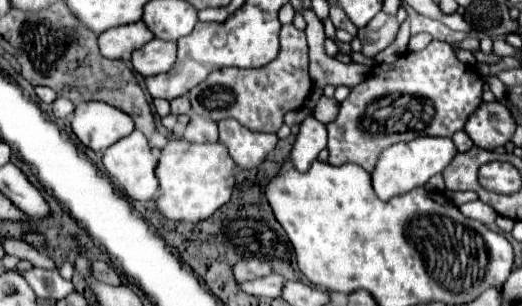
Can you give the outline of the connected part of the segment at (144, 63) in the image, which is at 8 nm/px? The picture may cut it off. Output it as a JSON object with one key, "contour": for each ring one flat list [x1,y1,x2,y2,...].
{"contour":[[151,39,147,45,143,45,141,49,137,49,133,53,131,65,143,77,159,75,159,73,165,73,165,71,169,71,173,67,175,53,177,53,175,43]]}

